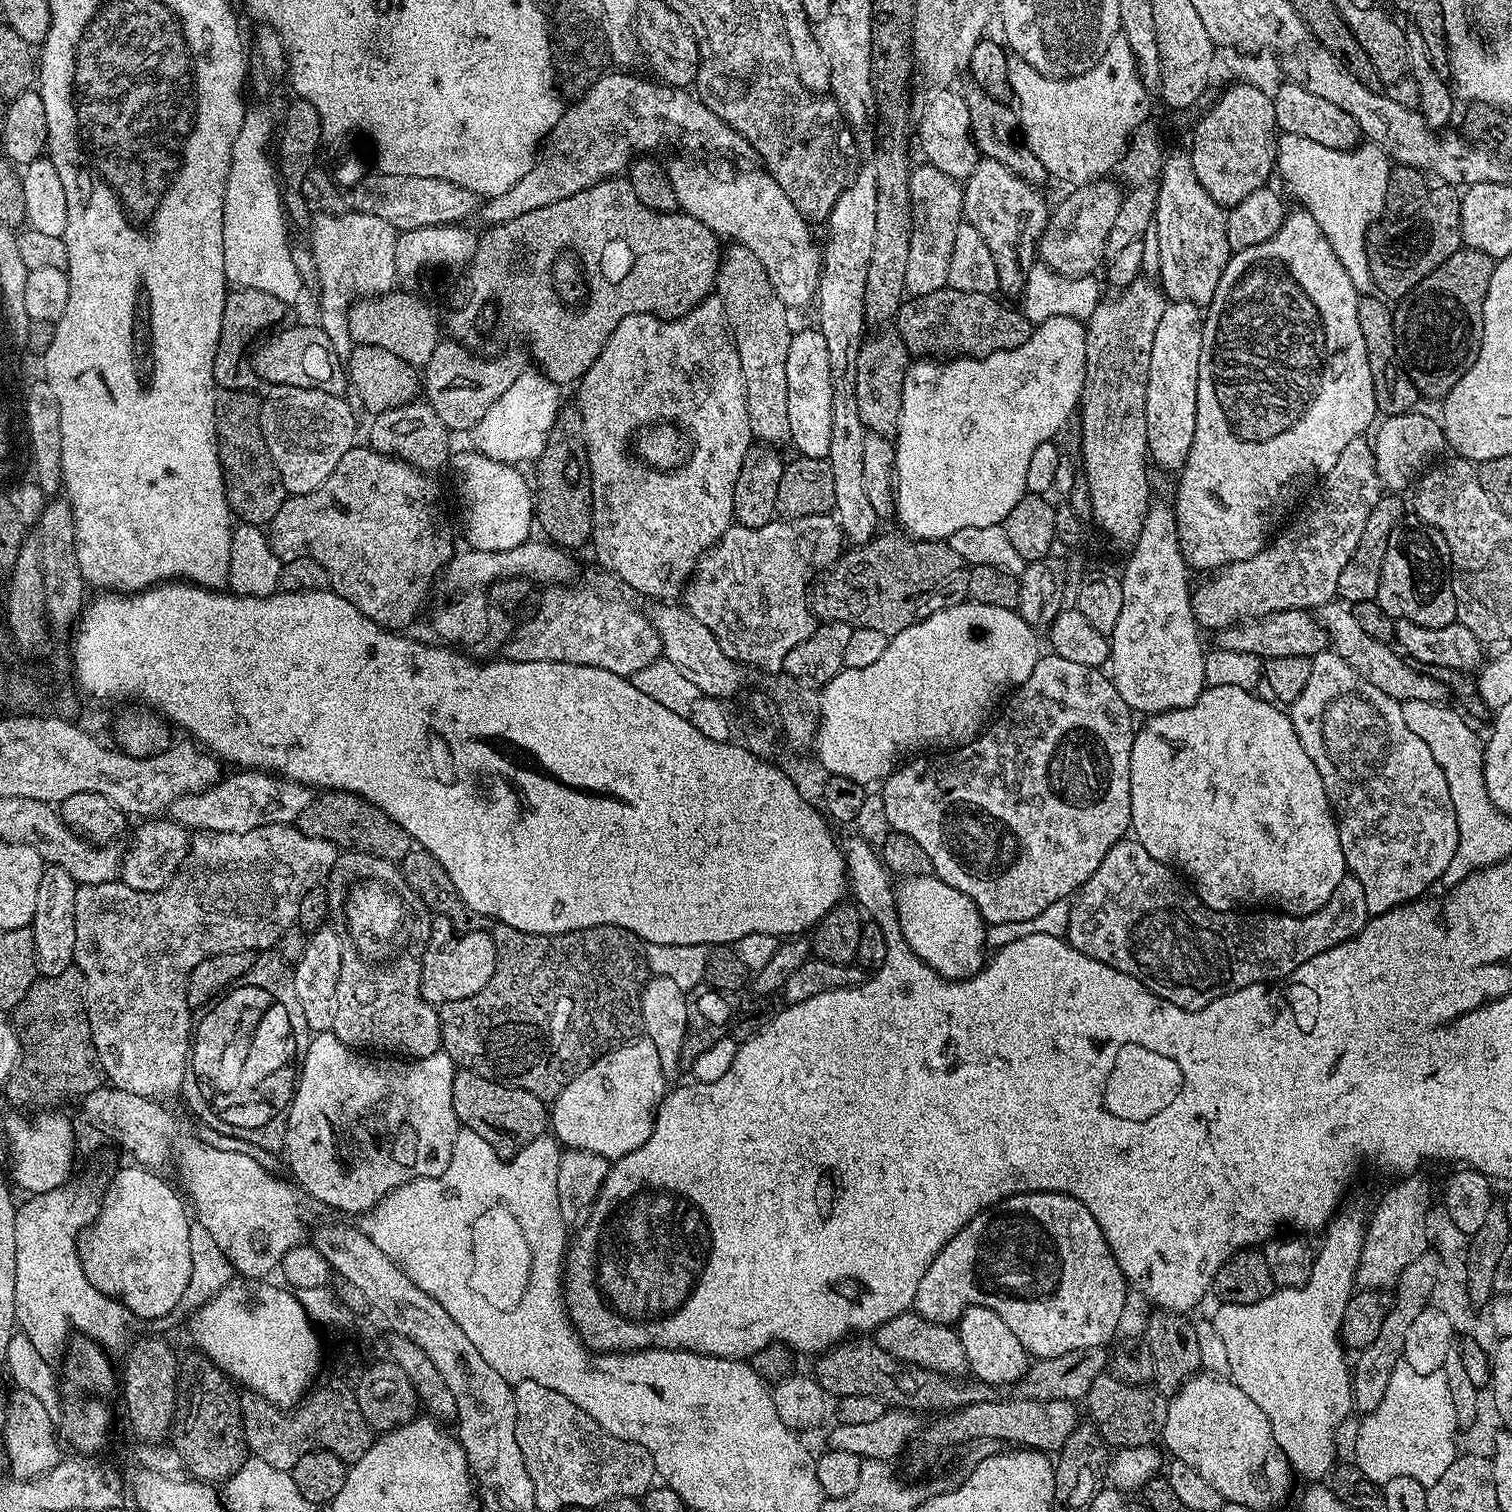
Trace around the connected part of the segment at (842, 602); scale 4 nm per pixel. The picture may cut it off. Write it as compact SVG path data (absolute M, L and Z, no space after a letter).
M880 534L867 544L849 547L849 552L837 558L836 565L825 574L824 580L817 579L811 585L812 615L824 622L841 620L853 628L882 630L882 634L891 638L917 620L925 620L938 610L963 604L968 600L970 565L958 554L954 554L949 544L938 540L917 540L900 536Z

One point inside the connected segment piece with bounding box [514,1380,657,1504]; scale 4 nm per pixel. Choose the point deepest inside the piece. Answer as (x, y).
(559, 1447)

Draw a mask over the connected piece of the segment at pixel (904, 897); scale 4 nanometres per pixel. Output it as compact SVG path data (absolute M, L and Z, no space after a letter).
M934 874L911 875L903 883L895 889L897 914L914 954L948 980L964 980L979 972L986 963L986 925L976 903Z

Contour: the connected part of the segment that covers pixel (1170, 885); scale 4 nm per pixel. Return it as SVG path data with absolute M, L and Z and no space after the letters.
M1125 838L1108 851L1098 870L1094 870L1083 888L1079 889L1072 904L1066 939L1074 950L1122 974L1130 974L1130 978L1163 1000L1179 1008L1195 1010L1205 1008L1227 992L1242 990L1251 984L1272 984L1283 980L1298 970L1302 962L1310 962L1314 954L1322 954L1357 936L1370 919L1362 882L1350 874L1345 874L1342 882L1338 882L1326 906L1309 916L1290 916L1279 910L1252 911L1256 910L1248 910L1245 916L1239 916L1236 910L1206 906L1173 869L1150 858L1136 839Z

